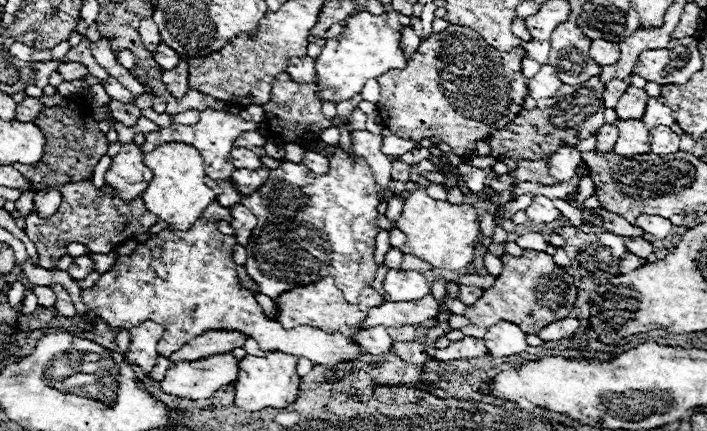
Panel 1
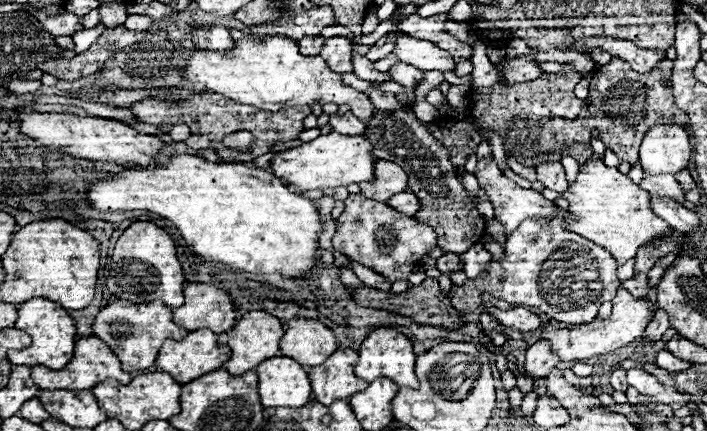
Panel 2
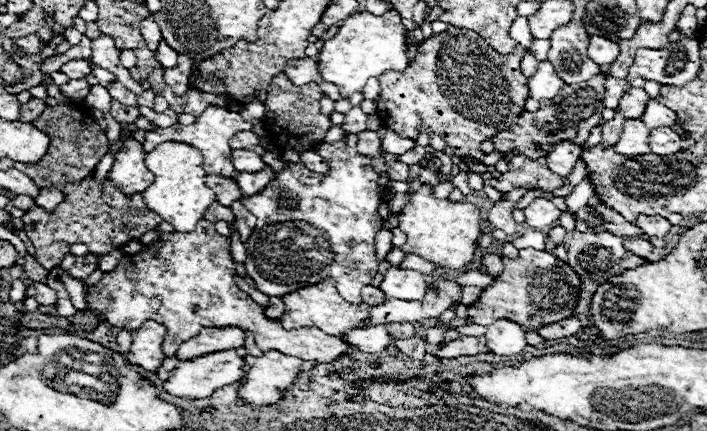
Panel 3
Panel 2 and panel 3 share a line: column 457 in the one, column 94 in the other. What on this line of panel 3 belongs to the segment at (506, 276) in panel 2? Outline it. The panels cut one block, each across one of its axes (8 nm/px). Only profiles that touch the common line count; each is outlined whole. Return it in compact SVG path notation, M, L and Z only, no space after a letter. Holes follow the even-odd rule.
M208 220L198 222L190 234L162 234L162 242L148 244L140 254L124 256L120 264L104 274L104 278L90 286L88 306L104 314L104 318L126 332L134 332L144 320L156 320L168 328L162 344L166 356L172 356L178 346L202 328L238 326L254 334L254 342L262 352L278 350L300 360L334 362L338 356L348 354L348 346L340 336L328 336L316 328L284 330L280 322L268 320L262 308L234 284L234 262L230 258L230 238L220 236Z

